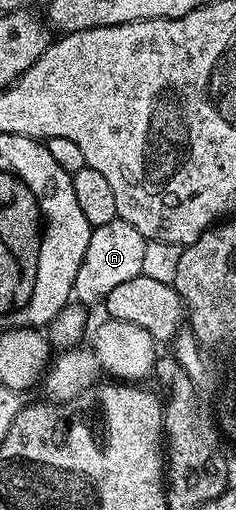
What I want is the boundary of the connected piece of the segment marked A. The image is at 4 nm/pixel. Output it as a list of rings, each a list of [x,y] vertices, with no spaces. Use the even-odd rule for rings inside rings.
[[[114,219],[105,225],[94,228],[89,237],[89,249],[85,249],[85,257],[81,261],[81,269],[77,269],[77,277],[71,290],[74,302],[91,309],[94,303],[102,304],[117,289],[117,285],[143,274],[142,259],[145,257],[145,245],[148,239],[129,221]]]

